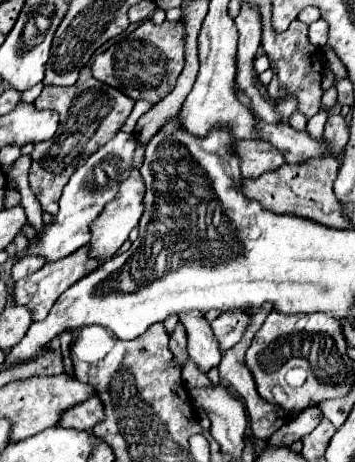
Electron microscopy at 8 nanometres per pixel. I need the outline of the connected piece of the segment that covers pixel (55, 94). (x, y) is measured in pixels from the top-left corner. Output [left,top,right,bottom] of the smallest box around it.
[29,67,135,215]

